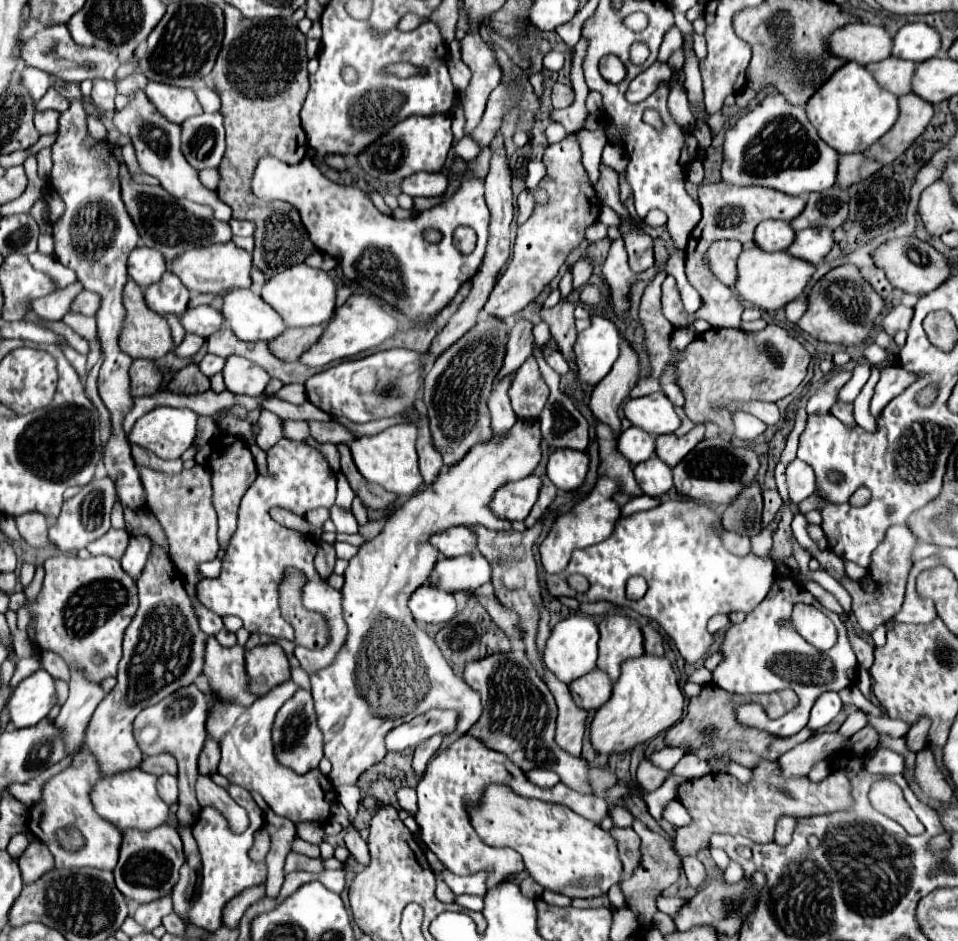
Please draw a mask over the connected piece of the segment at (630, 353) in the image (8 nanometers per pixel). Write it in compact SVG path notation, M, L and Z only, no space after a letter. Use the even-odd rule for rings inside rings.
M621 334L621 354L613 364L613 370L607 374L607 378L591 392L591 406L589 406L589 410L599 420L607 422L613 428L615 436L619 436L621 432L617 406L621 406L629 398L631 388L639 382L639 372L641 372L639 354Z

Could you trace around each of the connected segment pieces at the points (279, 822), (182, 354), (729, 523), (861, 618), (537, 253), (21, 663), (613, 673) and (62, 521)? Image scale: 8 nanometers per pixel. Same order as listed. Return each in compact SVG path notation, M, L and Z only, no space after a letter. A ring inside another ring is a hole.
M269 806L265 812L265 828L271 834L271 850L267 854L267 882L265 890L269 898L277 898L283 884L283 866L285 856L291 850L291 842L295 838L295 824L285 818L279 818Z
M187 334L185 340L181 342L181 346L177 346L173 352L175 352L177 358L189 358L189 356L193 356L201 348L201 344L203 344L203 338Z
M751 482L743 494L735 502L727 506L723 512L721 524L727 530L735 530L739 534L755 536L761 532L761 512L763 512L763 496L761 496L761 484Z
M893 526L887 530L887 534L885 534L883 542L877 546L875 554L871 554L871 566L867 568L867 574L859 580L853 580L849 576L843 576L839 580L839 584L853 598L853 616L855 616L857 626L865 634L871 634L877 626L885 624L889 618L893 618L901 610L907 574L909 574L911 564L913 564L911 560L927 558L939 550L933 544L921 544L921 542L915 544L915 542L917 542L917 538L913 536L913 532L907 526ZM913 546L915 546L915 550L913 550ZM911 550L913 550L913 554L911 554Z
M567 136L559 144L547 146L543 152L543 164L547 174L539 182L539 188L543 188L549 196L547 206L535 204L531 218L519 226L511 260L485 304L485 312L499 318L511 318L519 314L543 292L543 288L557 276L571 250L585 242L585 230L597 222L601 212L599 198L581 164L581 150L573 136Z
M29 656L29 658L21 659L17 662L15 672L9 682L11 689L14 689L21 680L25 679L27 676L31 675L31 672L35 672L39 669L39 660L37 656Z
M621 614L603 616L599 634L597 670L603 670L615 682L619 678L621 662L643 656L643 636L637 620Z
M101 478L101 480L89 482L87 486L83 486L83 490L77 496L63 502L57 522L47 530L51 544L55 544L61 552L75 552L75 550L85 548L99 536L103 536L111 528L109 514L111 514L115 500L117 500L117 492L115 492L115 484L111 478Z

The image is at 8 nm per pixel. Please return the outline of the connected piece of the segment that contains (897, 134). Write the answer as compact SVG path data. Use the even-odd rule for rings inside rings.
M905 94L899 98L899 118L895 126L879 140L871 150L863 150L865 158L875 158L881 164L889 164L899 158L911 142L923 134L933 116L933 106L923 102L915 94Z

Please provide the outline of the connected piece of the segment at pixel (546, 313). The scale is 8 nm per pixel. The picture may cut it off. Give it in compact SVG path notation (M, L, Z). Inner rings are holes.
M557 304L553 308L541 310L541 318L551 326L551 334L557 338L559 350L567 358L571 370L575 370L571 356L573 356L573 344L577 338L573 312L575 312L575 304Z

